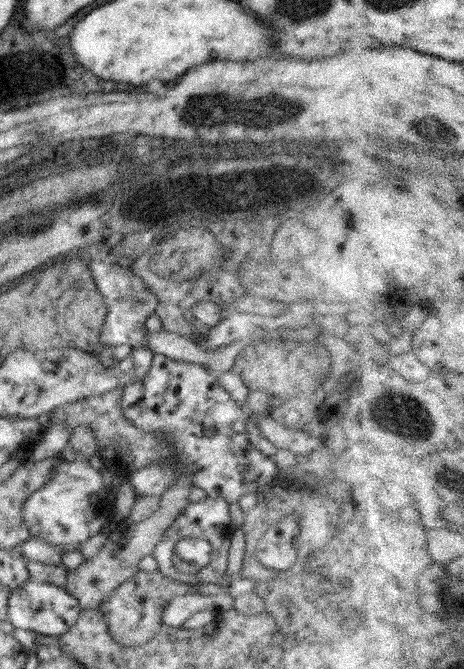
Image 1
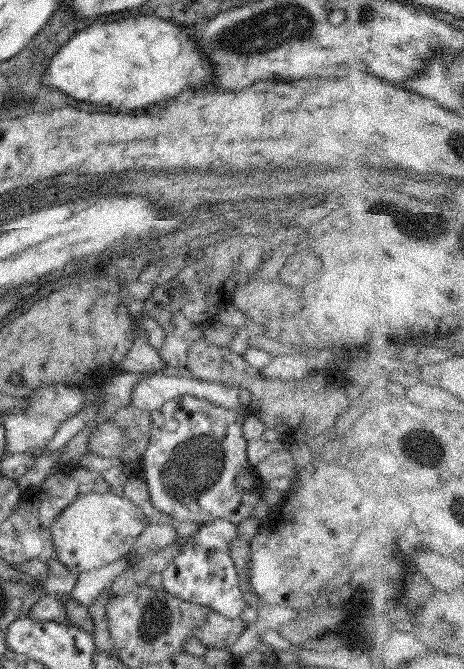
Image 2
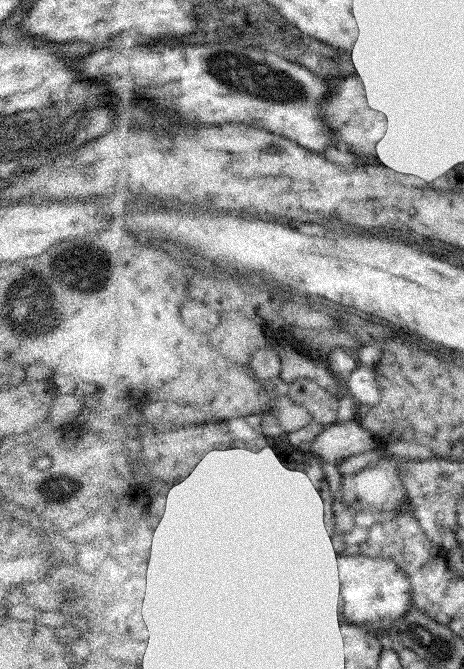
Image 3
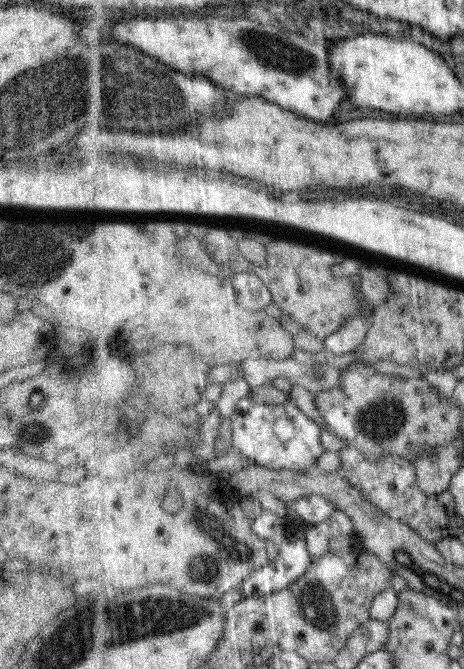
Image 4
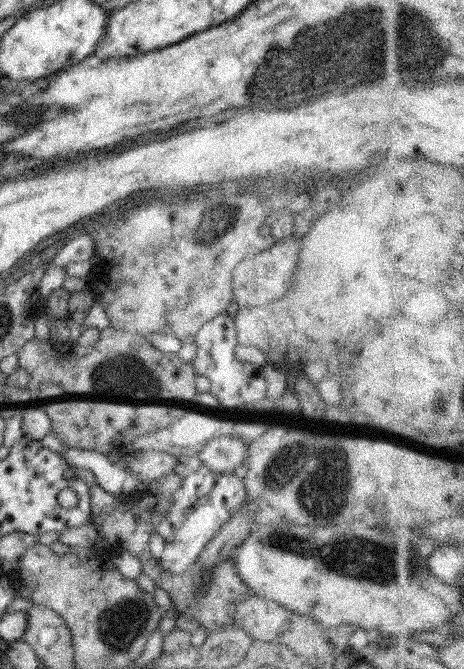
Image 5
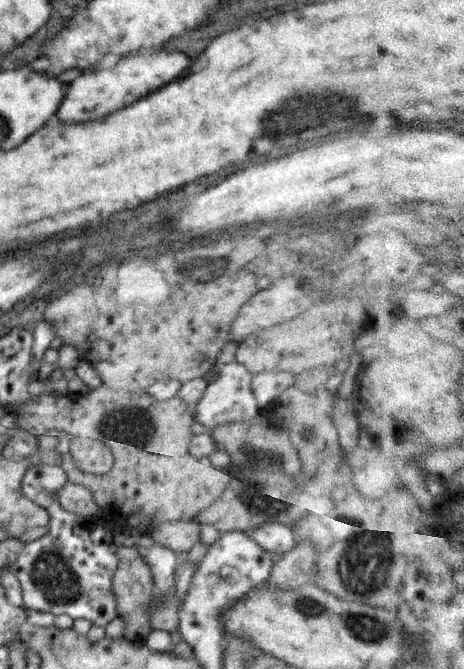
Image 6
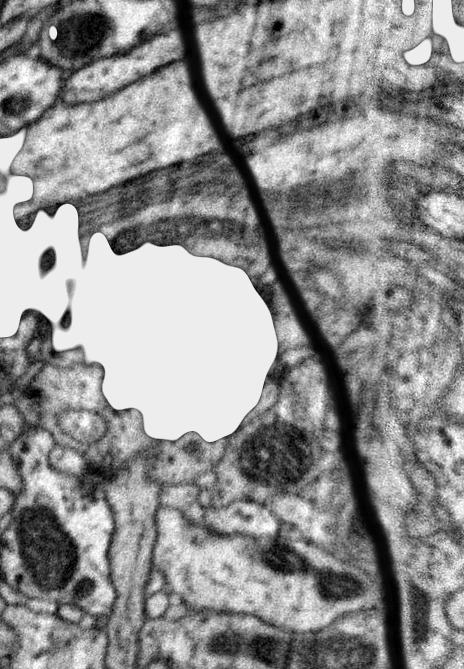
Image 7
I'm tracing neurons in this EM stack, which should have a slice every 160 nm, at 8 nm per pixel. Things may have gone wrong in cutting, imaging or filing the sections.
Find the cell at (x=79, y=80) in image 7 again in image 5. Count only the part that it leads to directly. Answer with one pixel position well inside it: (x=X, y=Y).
(x=162, y=18)

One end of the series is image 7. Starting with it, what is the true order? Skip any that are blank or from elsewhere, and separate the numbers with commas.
7, 6, 5, 4, 3, 2, 1

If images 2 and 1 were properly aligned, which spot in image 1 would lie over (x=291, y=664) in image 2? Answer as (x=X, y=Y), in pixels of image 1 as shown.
(x=282, y=633)

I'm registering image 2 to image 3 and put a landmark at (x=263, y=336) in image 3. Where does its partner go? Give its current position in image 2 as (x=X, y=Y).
(x=229, y=284)

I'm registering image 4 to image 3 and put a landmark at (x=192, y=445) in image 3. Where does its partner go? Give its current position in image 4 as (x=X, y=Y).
(x=185, y=383)

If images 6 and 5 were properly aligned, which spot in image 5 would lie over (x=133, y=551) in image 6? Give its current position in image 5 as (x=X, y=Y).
(x=105, y=469)

